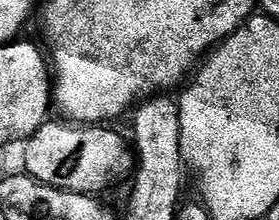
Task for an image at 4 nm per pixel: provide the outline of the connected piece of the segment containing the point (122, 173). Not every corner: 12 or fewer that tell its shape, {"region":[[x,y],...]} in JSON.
{"region":[[49,121],[23,170],[83,195],[127,180],[129,140],[108,125]]}

